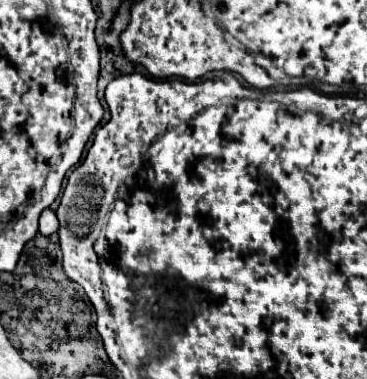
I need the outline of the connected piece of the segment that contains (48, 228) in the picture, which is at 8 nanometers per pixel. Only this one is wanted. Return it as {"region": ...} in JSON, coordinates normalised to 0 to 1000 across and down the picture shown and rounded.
{"region":[[[128,549],[128,554],[112,565],[112,575],[106,575],[106,617],[117,617],[117,623],[139,623],[139,617],[155,612],[155,607],[161,607],[155,570],[150,570],[144,554]]]}

